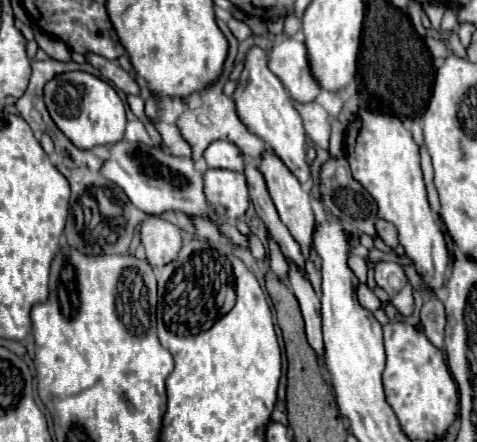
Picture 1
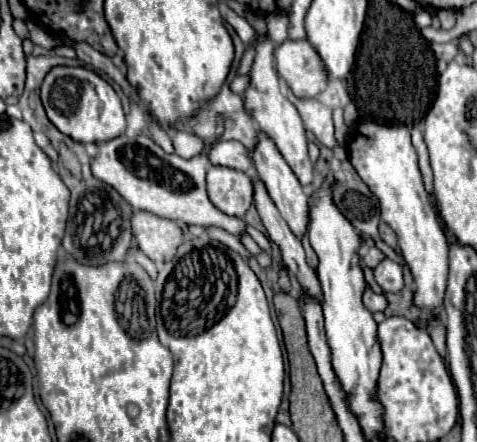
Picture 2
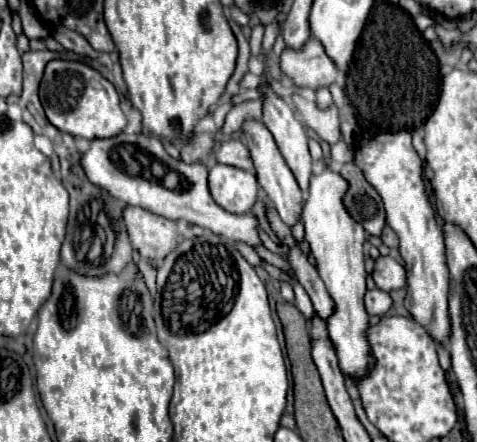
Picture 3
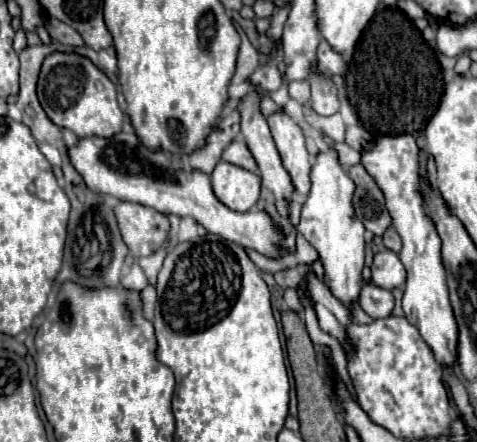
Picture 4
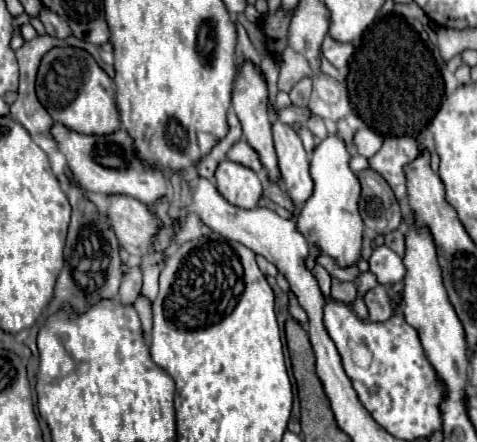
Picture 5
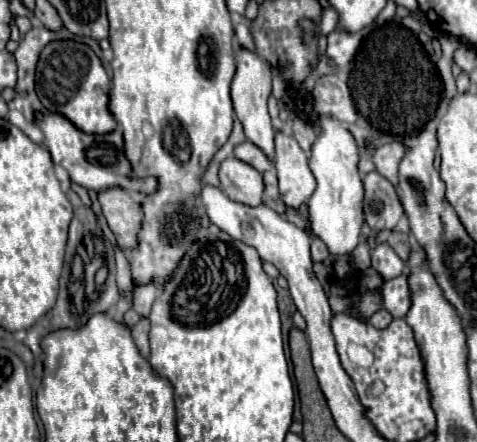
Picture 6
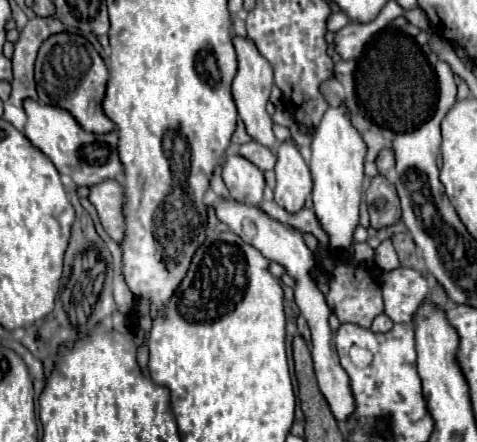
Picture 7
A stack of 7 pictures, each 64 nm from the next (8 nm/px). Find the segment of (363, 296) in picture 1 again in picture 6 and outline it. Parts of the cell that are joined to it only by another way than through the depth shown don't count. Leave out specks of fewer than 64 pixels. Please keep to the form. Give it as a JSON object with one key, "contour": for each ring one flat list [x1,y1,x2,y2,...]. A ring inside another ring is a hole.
{"contour":[[378,310,372,318,370,318,370,324,374,326,374,328,380,328,380,330,384,330,384,328,388,328,388,324,392,322,392,316,390,316,390,312,388,310]]}

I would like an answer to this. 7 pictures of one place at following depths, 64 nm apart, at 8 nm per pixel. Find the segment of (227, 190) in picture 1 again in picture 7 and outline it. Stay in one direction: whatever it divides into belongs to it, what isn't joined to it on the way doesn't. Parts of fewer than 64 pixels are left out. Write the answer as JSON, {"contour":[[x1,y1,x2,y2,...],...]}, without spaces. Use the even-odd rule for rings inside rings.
{"contour":[[230,154,222,166,222,178,230,196,240,204,256,206,264,192,264,174,240,154]]}

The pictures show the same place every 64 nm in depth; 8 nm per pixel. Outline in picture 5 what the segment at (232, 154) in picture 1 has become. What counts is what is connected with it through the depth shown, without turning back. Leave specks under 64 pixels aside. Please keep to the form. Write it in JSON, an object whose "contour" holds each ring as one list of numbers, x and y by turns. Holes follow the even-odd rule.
{"contour":[[240,140,238,144,234,144,234,146,230,148,228,160,238,162,238,164,242,164,242,166,248,166,248,168,252,168,252,170,258,172,258,174,264,172,264,166,262,166,256,150,254,150,246,140]]}

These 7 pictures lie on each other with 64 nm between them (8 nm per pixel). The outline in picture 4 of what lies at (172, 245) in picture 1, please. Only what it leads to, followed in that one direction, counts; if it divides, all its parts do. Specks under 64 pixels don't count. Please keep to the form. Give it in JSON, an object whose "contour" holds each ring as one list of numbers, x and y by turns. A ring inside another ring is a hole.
{"contour":[[120,200,114,206,114,216,124,244,136,258,150,256,158,250,170,230,170,222,164,214,136,202]]}

